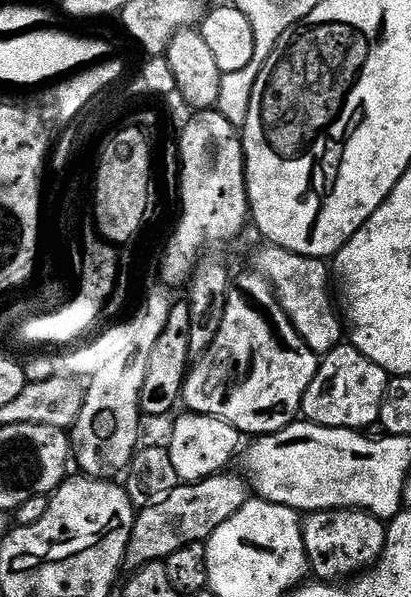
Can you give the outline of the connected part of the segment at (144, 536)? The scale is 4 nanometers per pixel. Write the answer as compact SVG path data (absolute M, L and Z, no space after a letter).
M222 471L214 477L204 477L202 481L181 483L156 503L149 503L153 505L140 510L131 531L128 564L140 567L148 561L164 561L179 551L179 547L187 547L187 543L208 541L220 525L227 523L227 519L231 519L231 515L251 499L250 482L244 476L236 477L229 472Z

